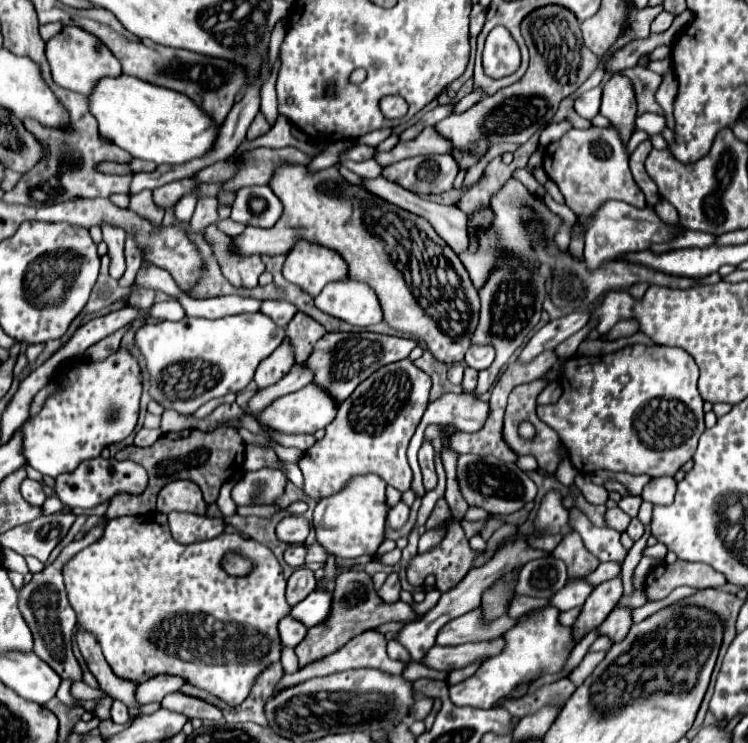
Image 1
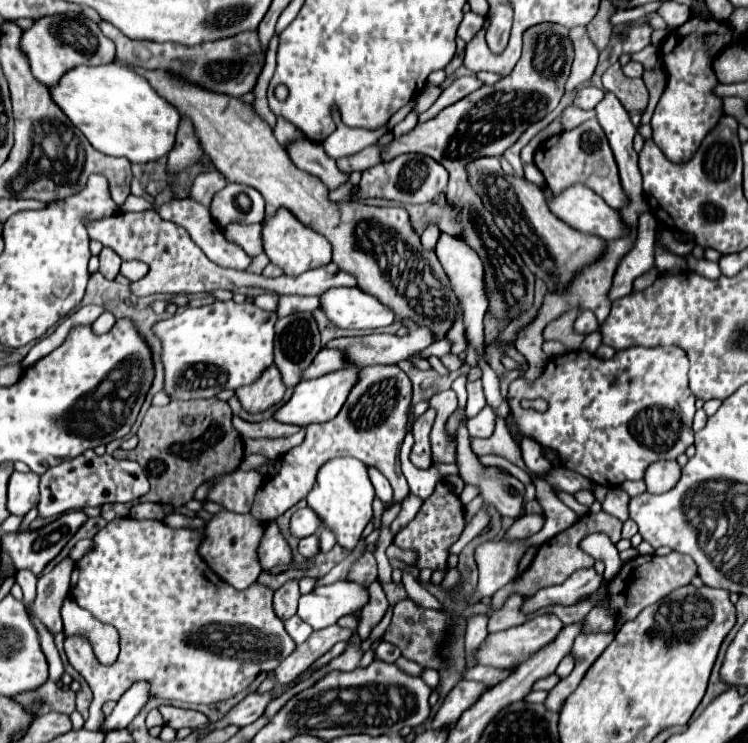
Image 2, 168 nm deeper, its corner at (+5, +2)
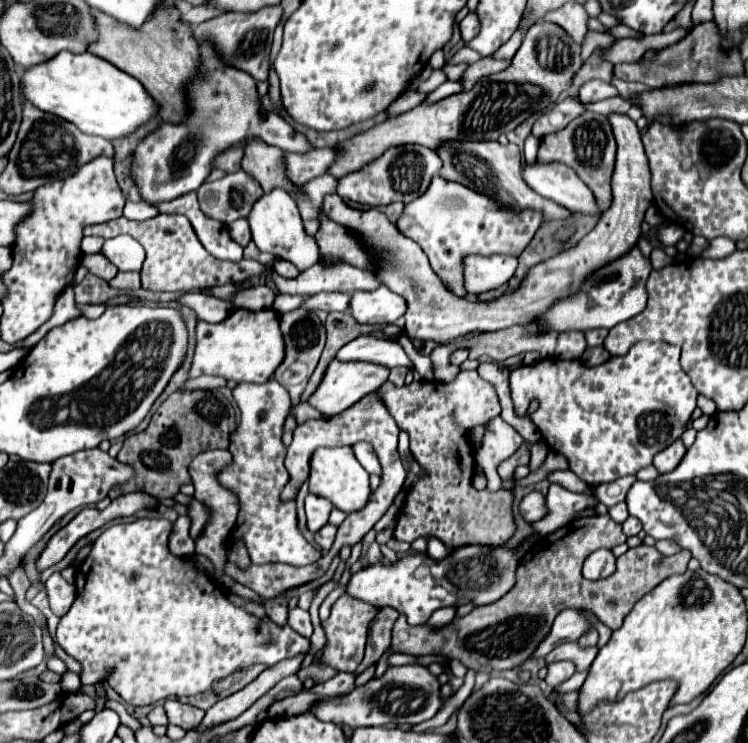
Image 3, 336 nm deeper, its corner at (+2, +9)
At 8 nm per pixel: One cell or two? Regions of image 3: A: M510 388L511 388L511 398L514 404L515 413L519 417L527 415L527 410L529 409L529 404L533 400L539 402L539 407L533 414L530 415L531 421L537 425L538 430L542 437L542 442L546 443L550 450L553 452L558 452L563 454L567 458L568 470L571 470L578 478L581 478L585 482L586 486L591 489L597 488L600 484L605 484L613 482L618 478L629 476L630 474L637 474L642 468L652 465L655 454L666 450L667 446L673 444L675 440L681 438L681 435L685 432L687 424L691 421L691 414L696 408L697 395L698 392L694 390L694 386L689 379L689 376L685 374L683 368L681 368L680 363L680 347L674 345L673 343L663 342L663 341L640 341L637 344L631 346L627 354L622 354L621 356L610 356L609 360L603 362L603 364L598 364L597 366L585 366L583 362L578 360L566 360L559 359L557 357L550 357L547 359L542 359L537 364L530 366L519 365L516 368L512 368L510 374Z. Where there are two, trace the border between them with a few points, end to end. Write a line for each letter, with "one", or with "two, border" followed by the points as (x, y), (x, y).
A: one

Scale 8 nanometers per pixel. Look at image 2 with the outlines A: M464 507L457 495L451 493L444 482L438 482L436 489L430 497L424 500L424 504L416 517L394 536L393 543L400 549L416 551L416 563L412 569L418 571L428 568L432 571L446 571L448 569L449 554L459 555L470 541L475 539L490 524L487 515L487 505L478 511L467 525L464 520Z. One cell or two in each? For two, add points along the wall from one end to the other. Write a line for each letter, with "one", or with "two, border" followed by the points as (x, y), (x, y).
A: two, border (466, 525), (459, 534), (459, 537), (448, 548), (449, 553)

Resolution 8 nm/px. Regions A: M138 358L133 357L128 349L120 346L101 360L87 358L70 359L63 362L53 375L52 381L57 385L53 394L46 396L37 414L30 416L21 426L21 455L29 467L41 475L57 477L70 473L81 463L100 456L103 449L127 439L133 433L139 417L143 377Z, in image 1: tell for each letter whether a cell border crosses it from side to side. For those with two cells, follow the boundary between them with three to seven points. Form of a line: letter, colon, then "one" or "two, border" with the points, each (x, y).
A: one

